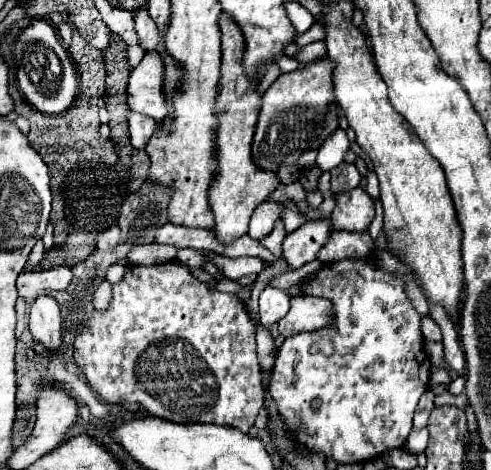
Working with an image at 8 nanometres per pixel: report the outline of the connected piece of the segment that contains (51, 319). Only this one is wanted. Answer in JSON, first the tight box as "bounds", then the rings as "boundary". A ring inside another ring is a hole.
{"bounds":[29,295,61,353],"boundary":[[[41,295],[35,299],[29,311],[29,331],[37,343],[43,343],[49,351],[57,353],[61,349],[61,311],[59,303],[49,297]]]}

